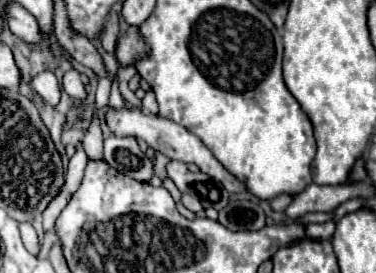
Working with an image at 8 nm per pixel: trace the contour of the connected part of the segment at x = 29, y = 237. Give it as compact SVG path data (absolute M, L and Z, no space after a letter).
M21 223L19 229L21 229L21 237L23 237L23 243L25 243L27 251L37 257L39 255L39 239L37 239L37 233L35 233L33 225L31 223Z

